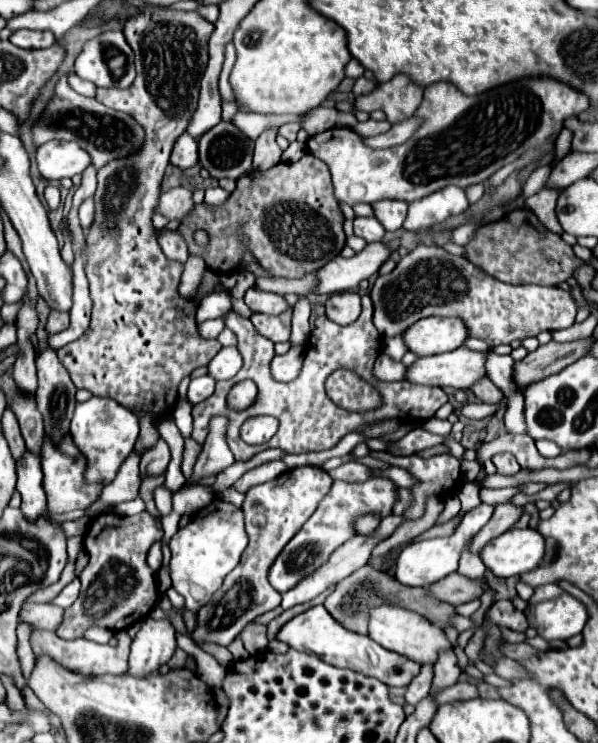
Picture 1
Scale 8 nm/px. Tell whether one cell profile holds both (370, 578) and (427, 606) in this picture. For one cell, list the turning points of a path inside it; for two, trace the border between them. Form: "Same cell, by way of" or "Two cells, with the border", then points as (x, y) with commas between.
Same cell, by way of (397, 595)

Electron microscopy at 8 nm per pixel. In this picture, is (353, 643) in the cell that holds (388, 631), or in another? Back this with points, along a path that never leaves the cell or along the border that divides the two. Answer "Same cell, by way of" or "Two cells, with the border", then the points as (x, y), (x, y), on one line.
Two cells, with the border (367, 635), (371, 640), (384, 647), (384, 649), (405, 655), (407, 658), (412, 659), (412, 661), (421, 663), (421, 665)

